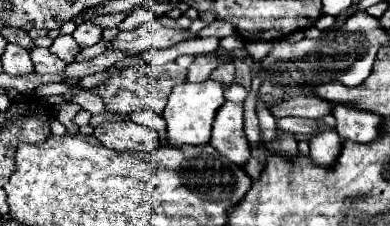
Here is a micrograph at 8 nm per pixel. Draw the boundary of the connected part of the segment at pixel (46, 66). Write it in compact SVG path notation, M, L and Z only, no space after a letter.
M32 47L30 55L36 73L62 73L66 67L62 59L56 59L56 55L52 55L52 51L44 47Z

